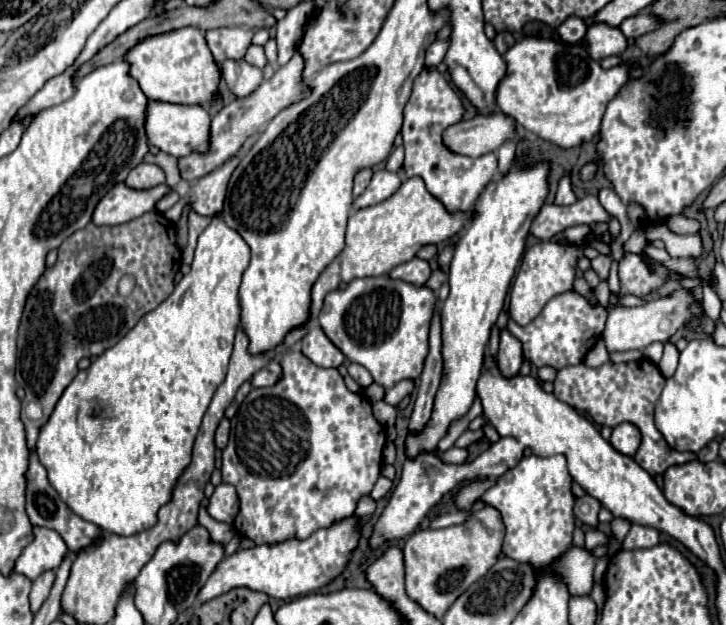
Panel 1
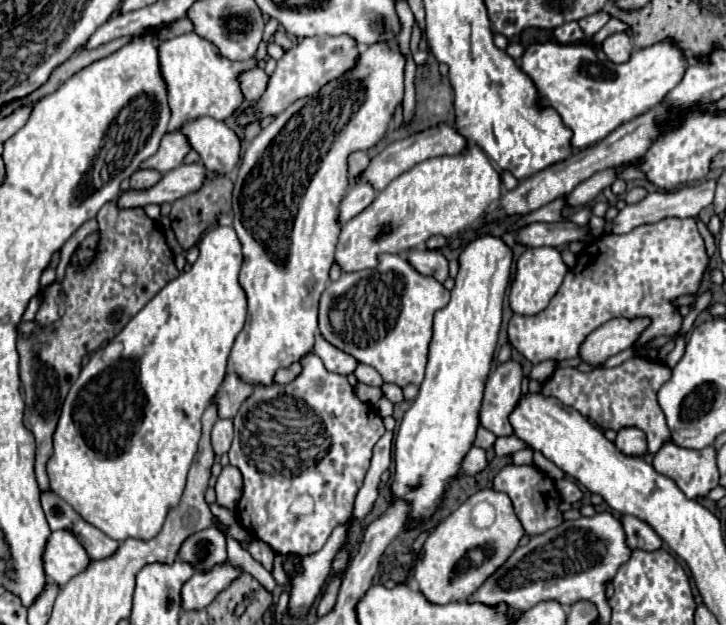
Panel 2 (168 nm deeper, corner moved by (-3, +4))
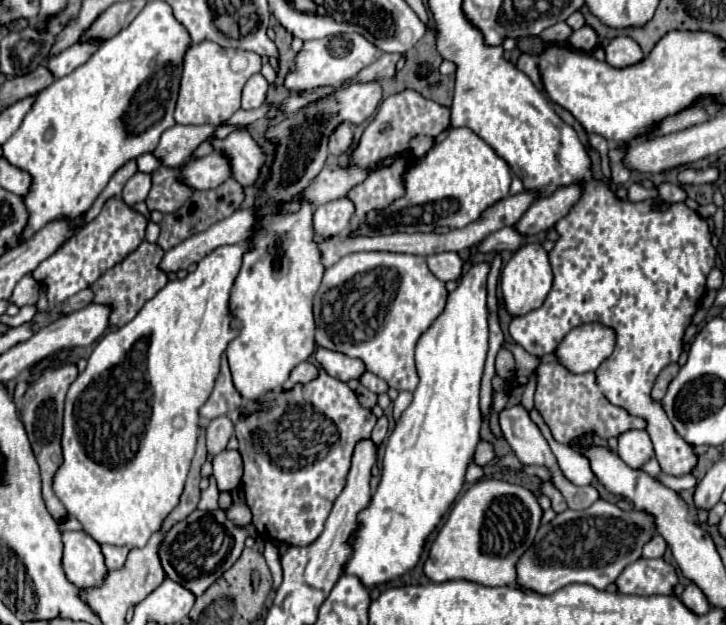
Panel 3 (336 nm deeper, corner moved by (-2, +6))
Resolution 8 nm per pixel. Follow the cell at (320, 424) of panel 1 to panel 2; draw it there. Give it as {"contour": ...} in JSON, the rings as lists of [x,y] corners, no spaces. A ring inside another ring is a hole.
{"contour":[[[314,352],[302,356],[300,364],[302,372],[290,384],[254,386],[252,396],[234,416],[234,442],[228,456],[230,464],[244,476],[244,494],[238,504],[240,524],[254,538],[266,542],[274,552],[306,556],[318,552],[330,538],[330,532],[338,524],[346,524],[350,518],[356,492],[360,490],[370,468],[372,448],[386,430],[374,408],[364,404],[354,394],[354,388],[348,384],[346,376],[326,370]],[[300,496],[310,498],[312,504],[308,512],[294,510]]]}

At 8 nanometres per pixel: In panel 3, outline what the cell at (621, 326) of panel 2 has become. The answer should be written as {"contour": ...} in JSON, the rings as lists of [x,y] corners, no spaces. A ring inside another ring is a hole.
{"contour":[[[599,322],[581,324],[573,328],[561,346],[557,346],[555,356],[561,366],[573,374],[593,372],[607,356],[611,356],[615,346],[615,332]]]}

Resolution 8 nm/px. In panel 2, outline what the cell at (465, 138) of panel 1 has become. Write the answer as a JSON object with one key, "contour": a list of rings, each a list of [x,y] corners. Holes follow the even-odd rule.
{"contour":[[[438,124],[438,126],[426,128],[426,130],[418,132],[418,134],[412,134],[408,138],[400,140],[400,142],[390,144],[386,150],[382,150],[376,158],[370,160],[370,166],[364,170],[362,178],[366,182],[370,182],[376,192],[382,192],[382,188],[386,188],[394,178],[408,172],[416,164],[420,164],[424,160],[430,160],[430,158],[438,158],[438,156],[458,156],[466,148],[468,148],[468,140],[456,130],[454,124]]]}

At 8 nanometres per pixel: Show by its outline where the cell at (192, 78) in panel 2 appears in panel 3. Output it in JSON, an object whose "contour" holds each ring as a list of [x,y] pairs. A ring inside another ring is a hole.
{"contour":[[[201,42],[201,44],[191,44],[187,54],[185,54],[185,66],[183,66],[183,78],[181,78],[181,90],[179,90],[179,100],[175,108],[175,120],[177,124],[221,124],[233,116],[241,108],[241,90],[245,82],[261,72],[261,56],[247,52],[247,50],[225,50],[217,46],[215,42]]]}

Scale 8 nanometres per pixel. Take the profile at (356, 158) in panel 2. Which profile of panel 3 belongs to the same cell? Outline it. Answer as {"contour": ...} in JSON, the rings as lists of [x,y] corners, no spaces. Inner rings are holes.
{"contour":[[[341,124],[337,126],[337,130],[333,130],[333,138],[329,138],[329,150],[335,156],[343,156],[351,150],[353,146],[353,132],[349,124]]]}

